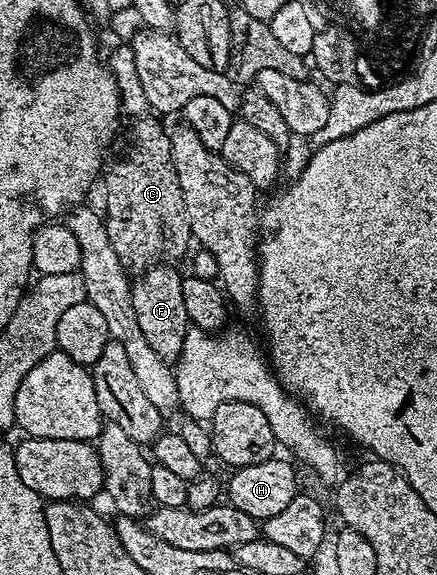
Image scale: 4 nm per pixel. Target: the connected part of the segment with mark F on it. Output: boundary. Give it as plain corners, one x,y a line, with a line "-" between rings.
160,264
142,271
131,283
133,312
137,316
141,336
145,336
146,342
161,360
170,364
174,364
181,356
181,344
185,344
185,332
189,325
183,279
184,275
178,274
171,264

